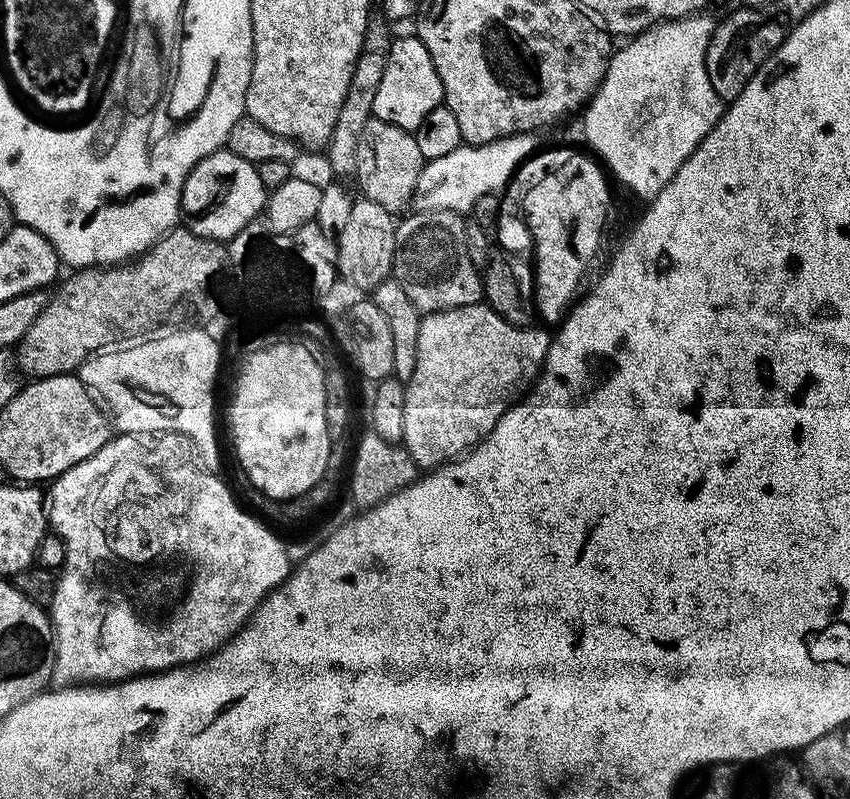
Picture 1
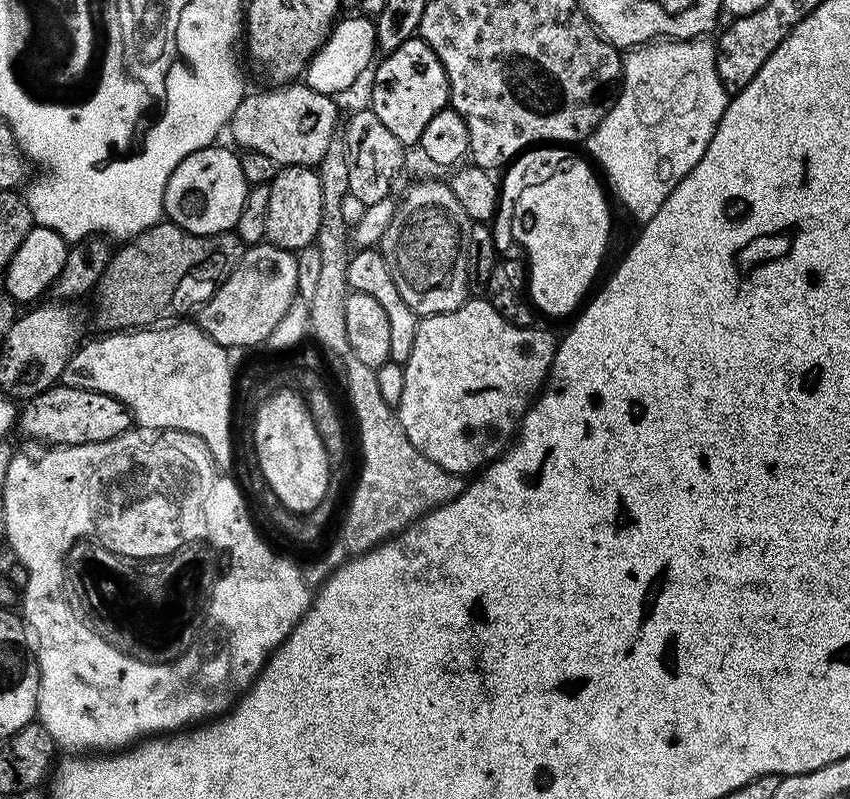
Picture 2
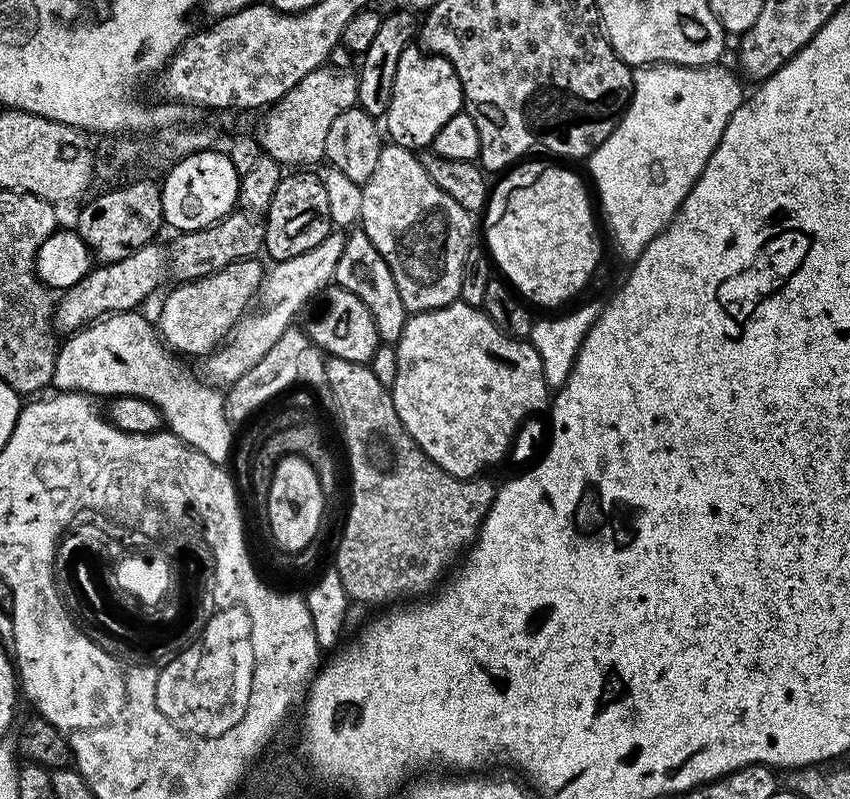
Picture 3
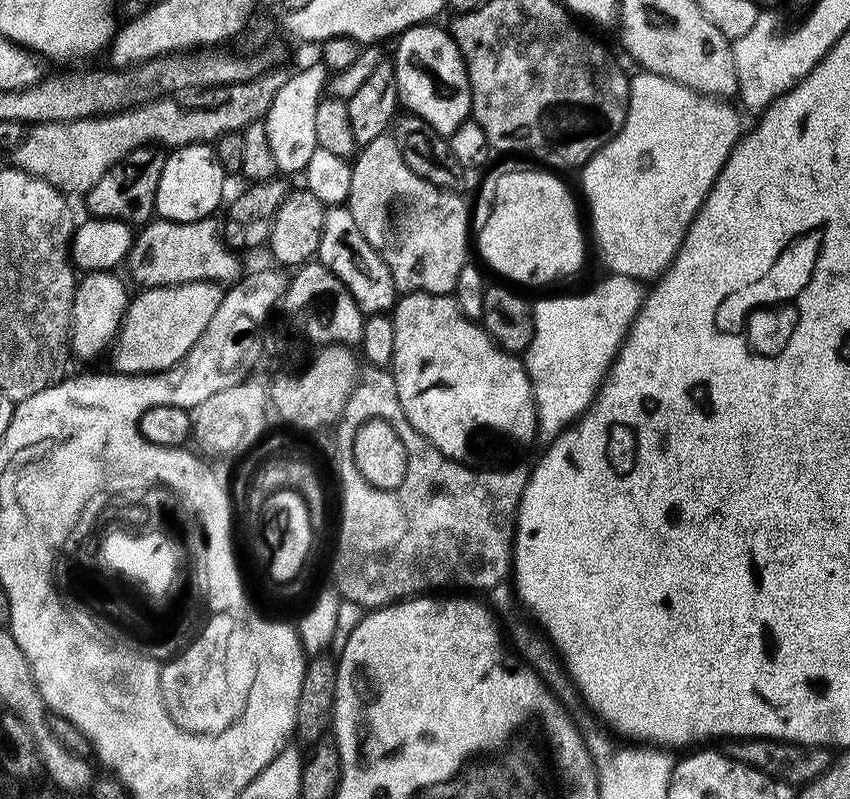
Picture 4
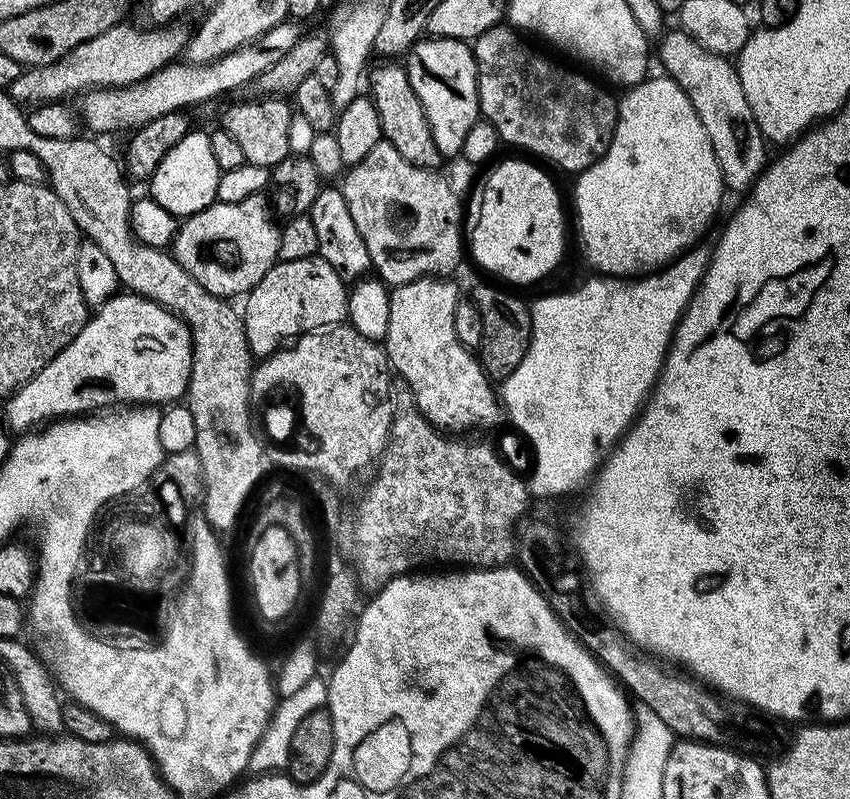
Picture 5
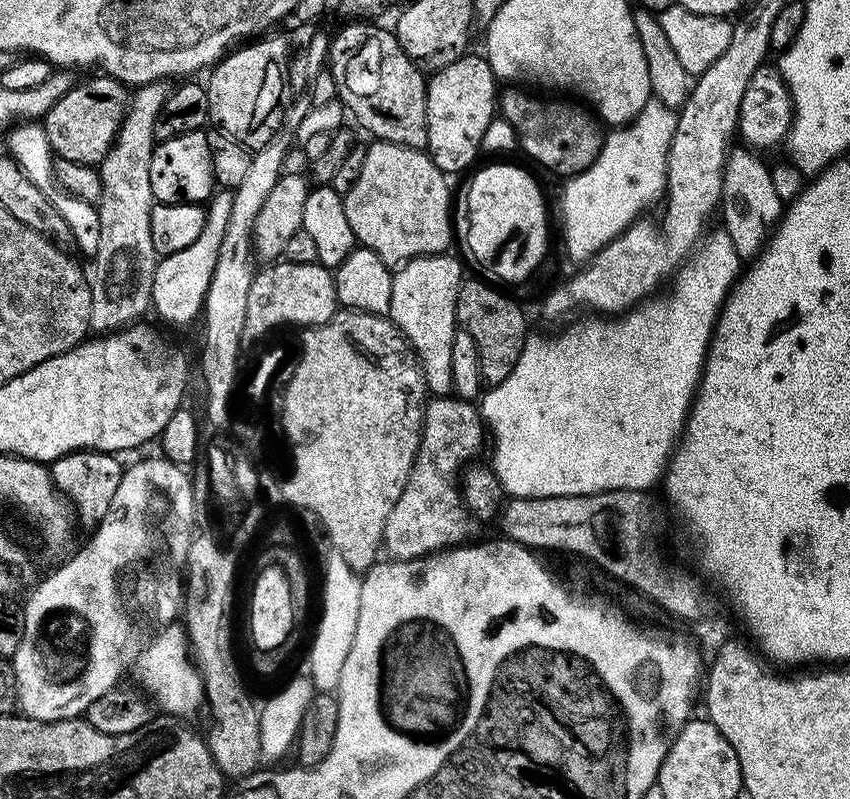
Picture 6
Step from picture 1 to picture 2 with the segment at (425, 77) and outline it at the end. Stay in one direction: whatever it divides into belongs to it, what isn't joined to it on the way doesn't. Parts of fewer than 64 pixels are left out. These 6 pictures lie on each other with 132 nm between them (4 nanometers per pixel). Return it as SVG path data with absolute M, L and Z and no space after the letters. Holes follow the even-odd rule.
M413 38L402 42L394 51L375 65L372 76L372 104L370 110L386 125L386 130L406 146L419 145L422 130L434 114L449 107L448 79L442 70L442 62L422 39ZM381 62L381 64L380 64ZM380 64L380 65L379 65ZM376 70L376 73L374 73Z

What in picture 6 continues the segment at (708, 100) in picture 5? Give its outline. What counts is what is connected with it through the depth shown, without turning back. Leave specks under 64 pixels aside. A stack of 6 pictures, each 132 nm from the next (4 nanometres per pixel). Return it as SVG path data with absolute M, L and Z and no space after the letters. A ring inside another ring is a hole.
M733 147L724 163L722 178L722 194L720 208L724 212L722 227L734 238L734 250L738 250L741 261L751 262L760 254L773 228L780 222L786 207L785 201L780 201L780 192L776 189L776 180L772 172L759 160L755 151L747 147Z

